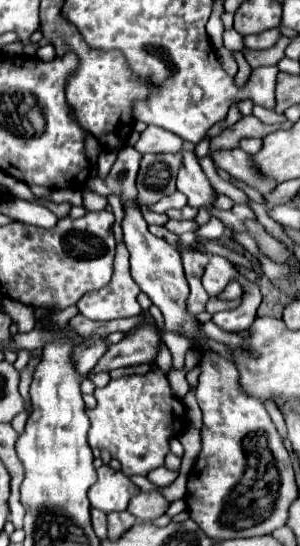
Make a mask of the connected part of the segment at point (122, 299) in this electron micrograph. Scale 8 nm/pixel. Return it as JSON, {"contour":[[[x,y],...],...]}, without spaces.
{"contour":[[[117,242],[115,254],[115,276],[111,284],[87,292],[79,302],[77,308],[83,316],[91,320],[113,320],[113,318],[129,318],[141,314],[141,306],[137,302],[139,286],[131,278],[129,272],[129,252],[125,242]]]}

